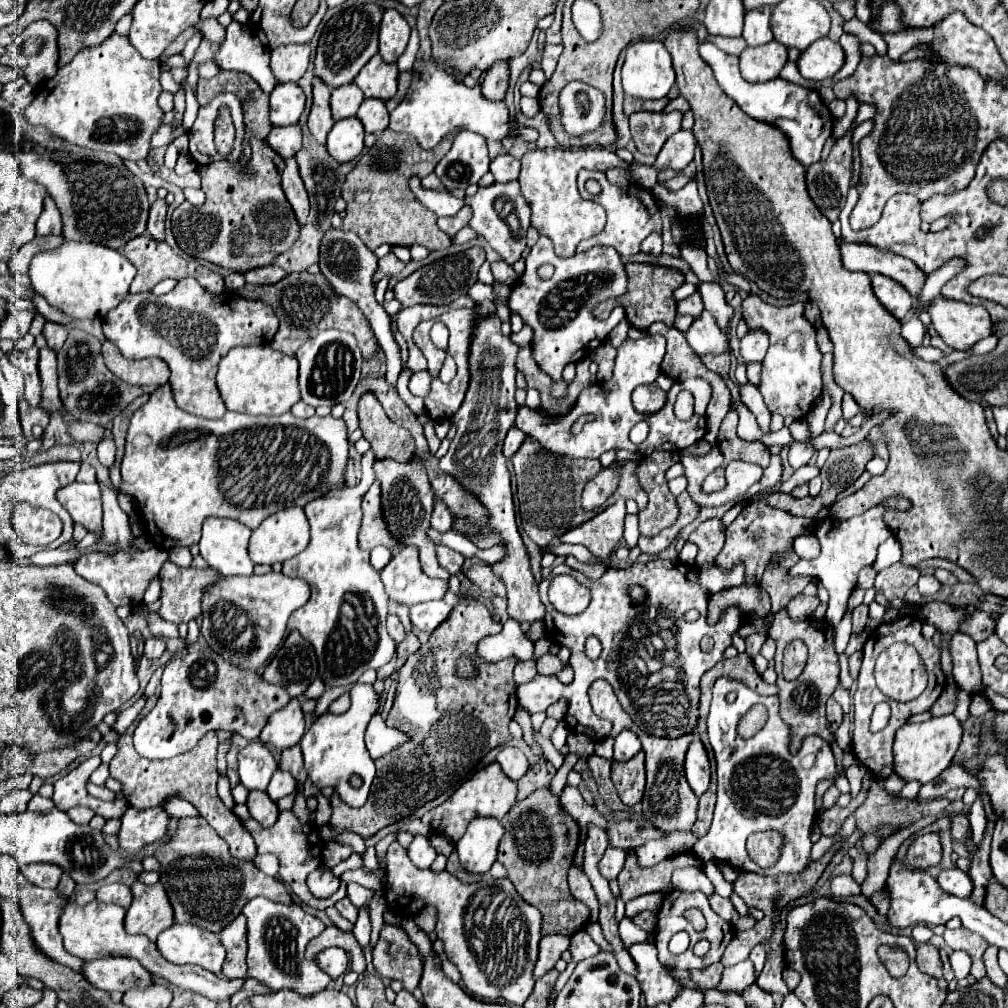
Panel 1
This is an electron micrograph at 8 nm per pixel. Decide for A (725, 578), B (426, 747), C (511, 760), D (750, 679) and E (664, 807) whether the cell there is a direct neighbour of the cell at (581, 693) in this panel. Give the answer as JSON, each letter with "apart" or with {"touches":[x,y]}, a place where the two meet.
{"A":{"touches":[700,584]},"B":{"touches":[516,696]},"C":"apart","D":{"touches":[700,694]},"E":{"touches":[665,737]}}

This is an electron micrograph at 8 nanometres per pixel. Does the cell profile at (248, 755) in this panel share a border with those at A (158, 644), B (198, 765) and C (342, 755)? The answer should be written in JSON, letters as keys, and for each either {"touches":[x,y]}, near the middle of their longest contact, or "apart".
{"A":"apart","B":"apart","C":"apart"}

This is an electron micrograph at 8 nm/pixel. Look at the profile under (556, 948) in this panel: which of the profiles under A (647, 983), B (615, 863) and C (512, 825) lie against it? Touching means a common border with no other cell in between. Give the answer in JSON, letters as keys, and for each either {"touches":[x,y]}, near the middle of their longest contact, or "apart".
{"A":"apart","B":"apart","C":{"touches":[557,933]}}

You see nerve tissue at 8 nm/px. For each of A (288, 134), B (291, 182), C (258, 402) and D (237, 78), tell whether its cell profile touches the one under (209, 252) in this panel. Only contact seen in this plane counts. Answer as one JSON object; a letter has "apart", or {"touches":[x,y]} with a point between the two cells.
{"A":{"touches":[274,149]},"B":{"touches":[286,197]},"C":"apart","D":{"touches":[256,138]}}

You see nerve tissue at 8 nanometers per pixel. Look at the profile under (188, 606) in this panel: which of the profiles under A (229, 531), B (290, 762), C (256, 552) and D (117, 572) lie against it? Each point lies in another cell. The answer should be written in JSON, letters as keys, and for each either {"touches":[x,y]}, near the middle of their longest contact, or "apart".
{"A":{"touches":[217,570]},"B":"apart","C":"apart","D":{"touches":[161,567]}}

